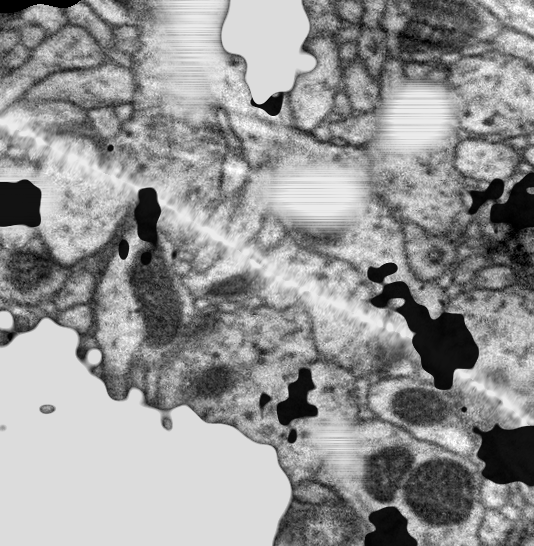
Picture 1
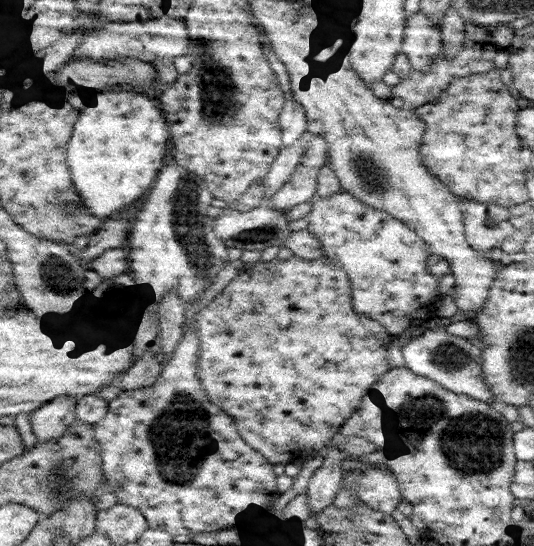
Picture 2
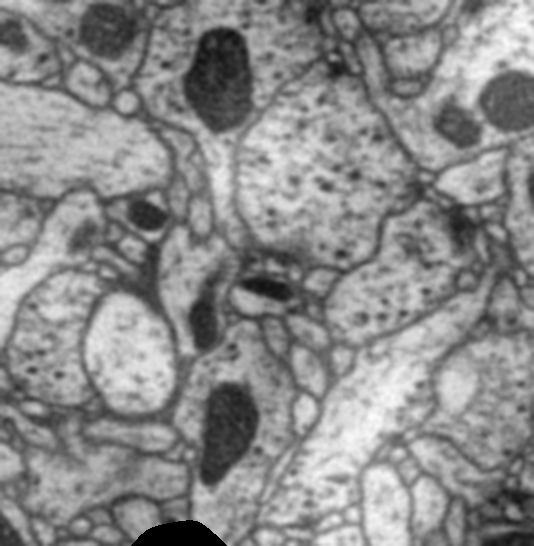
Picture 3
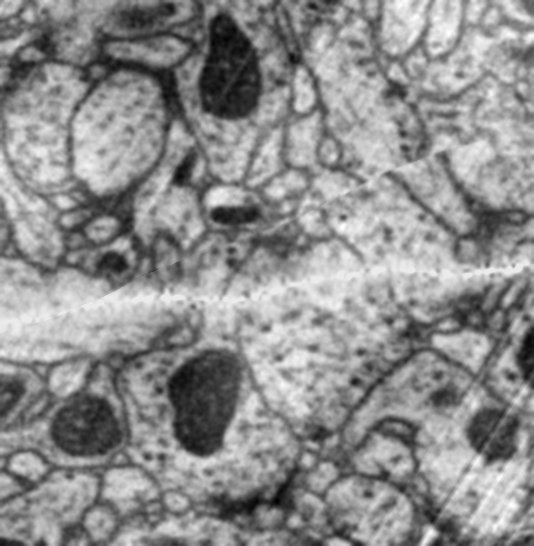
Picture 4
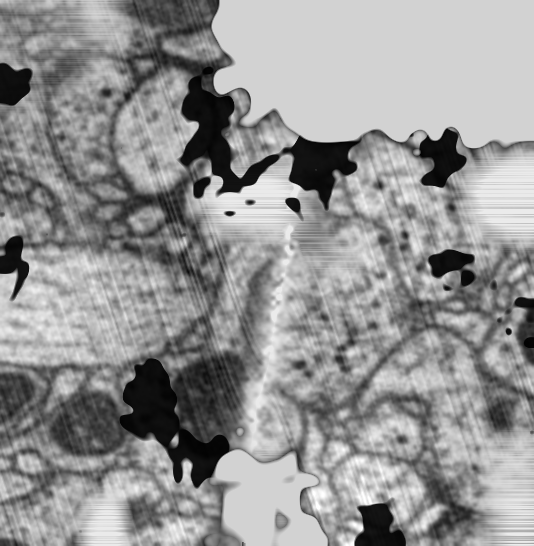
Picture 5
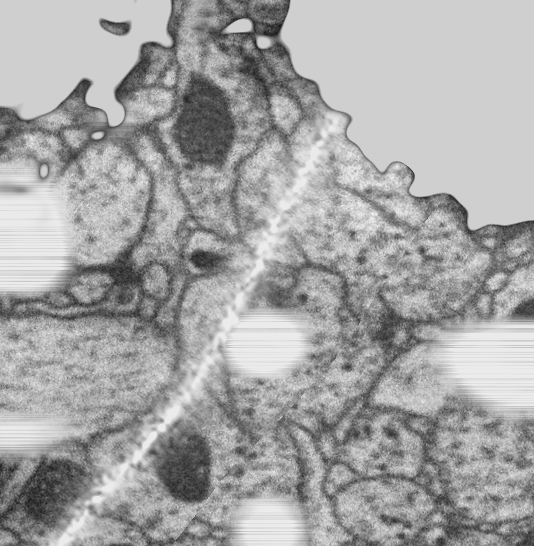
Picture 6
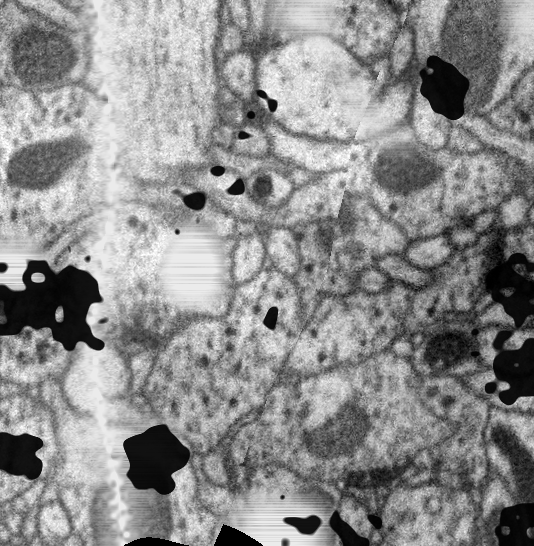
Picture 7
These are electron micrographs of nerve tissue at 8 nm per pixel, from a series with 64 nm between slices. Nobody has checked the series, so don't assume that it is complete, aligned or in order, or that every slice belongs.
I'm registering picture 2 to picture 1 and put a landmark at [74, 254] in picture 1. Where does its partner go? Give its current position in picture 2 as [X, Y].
[111, 196]

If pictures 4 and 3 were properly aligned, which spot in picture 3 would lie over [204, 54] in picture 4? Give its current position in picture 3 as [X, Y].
[200, 438]

